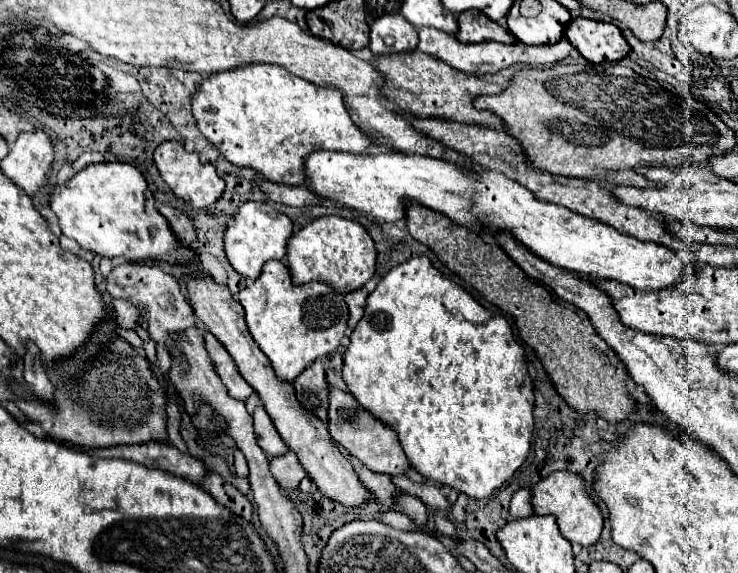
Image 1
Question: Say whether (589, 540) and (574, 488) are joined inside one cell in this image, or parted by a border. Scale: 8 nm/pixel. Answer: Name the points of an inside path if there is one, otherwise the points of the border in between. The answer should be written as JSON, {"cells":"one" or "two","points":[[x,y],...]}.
{"cells":"one","points":[[587,514]]}

